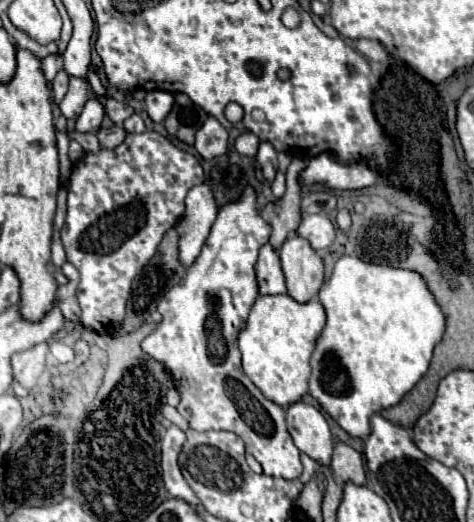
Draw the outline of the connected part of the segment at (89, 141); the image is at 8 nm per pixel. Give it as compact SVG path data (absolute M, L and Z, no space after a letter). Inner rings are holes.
M73 132L71 138L77 140L83 146L85 152L99 152L99 148L101 148L99 140L97 140L97 136L93 132Z

